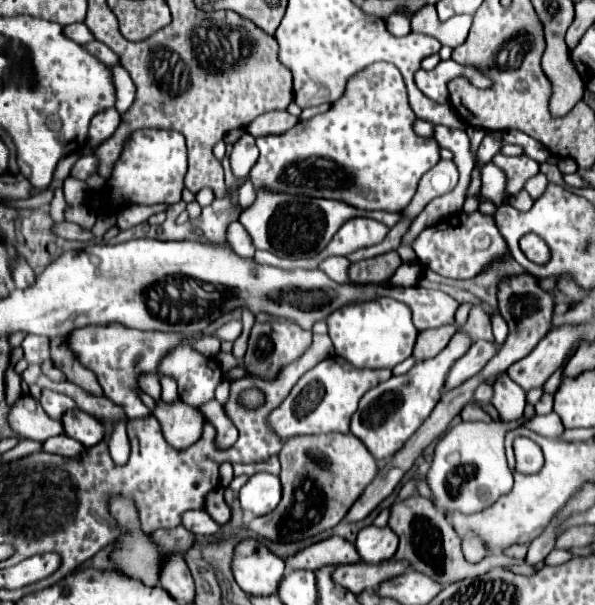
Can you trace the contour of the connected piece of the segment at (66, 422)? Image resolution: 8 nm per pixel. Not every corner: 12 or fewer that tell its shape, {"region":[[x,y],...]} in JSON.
{"region":[[82,409],[62,415],[64,435],[92,447],[104,425]]}

